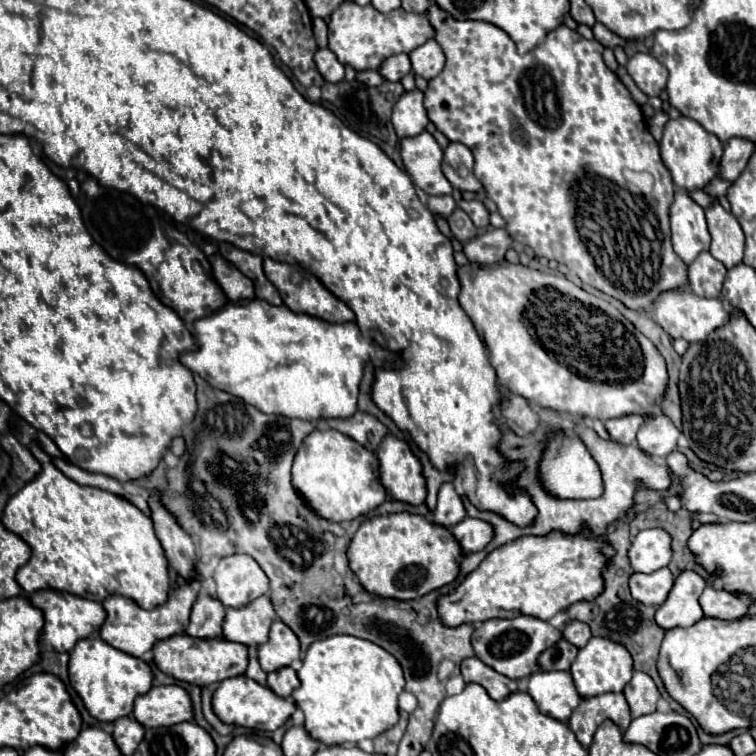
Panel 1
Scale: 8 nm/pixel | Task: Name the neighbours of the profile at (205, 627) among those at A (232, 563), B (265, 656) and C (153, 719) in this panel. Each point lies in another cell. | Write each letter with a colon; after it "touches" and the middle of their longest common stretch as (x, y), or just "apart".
A: touches (219, 600)
B: apart
C: apart

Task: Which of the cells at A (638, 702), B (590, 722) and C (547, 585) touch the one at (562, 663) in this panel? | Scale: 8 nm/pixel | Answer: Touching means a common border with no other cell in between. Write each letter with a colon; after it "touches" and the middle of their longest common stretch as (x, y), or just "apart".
A: apart
B: apart
C: apart

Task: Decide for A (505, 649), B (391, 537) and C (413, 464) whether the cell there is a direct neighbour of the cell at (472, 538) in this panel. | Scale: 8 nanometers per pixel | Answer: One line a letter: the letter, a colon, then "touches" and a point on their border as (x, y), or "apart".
A: apart
B: touches (456, 541)
C: apart

